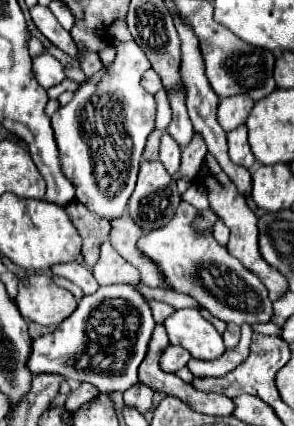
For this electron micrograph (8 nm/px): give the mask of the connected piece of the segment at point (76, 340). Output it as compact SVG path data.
M100 286L98 294L84 296L74 314L54 332L32 342L28 366L34 374L54 372L66 380L90 382L104 394L124 392L138 382L138 366L146 356L152 330L152 310L136 286Z

